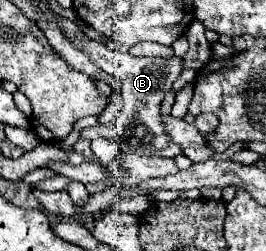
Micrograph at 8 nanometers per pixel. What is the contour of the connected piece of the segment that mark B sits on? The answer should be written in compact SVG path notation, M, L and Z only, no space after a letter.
M80 41L74 43L78 49L90 55L90 59L108 75L114 75L122 83L122 97L124 105L114 123L108 125L96 125L82 131L82 137L86 139L110 139L118 145L120 153L138 153L138 155L158 155L168 145L168 133L164 131L164 123L160 119L160 103L166 95L166 91L172 89L172 83L182 75L184 71L184 59L172 57L172 59L156 59L156 57L134 57L130 53L112 51L100 41Z

